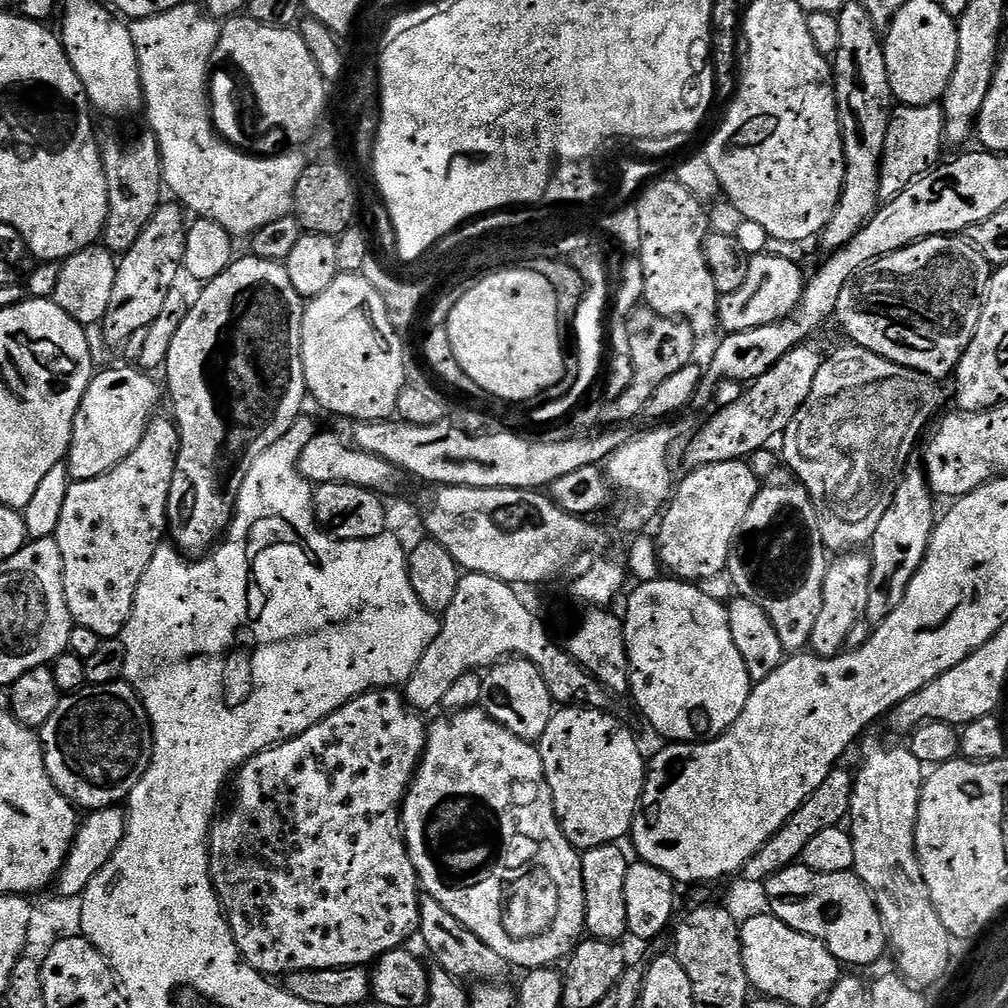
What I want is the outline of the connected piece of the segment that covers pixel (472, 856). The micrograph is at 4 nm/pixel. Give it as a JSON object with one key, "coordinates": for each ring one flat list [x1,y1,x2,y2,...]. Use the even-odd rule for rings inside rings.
{"coordinates":[[475,706,444,714,441,720,427,725,424,738,424,756,416,765,416,774,408,786,408,793,404,796,402,809,402,823,404,825,404,841,408,847,410,858,414,862,414,870,420,879,421,889,427,895,433,896,466,930,470,930,494,954,502,954,506,962,513,969,527,970,529,968,550,968,559,965,561,961,572,955,573,948,580,943,585,935,584,919,586,918,586,898,584,897,584,883,582,882,581,853,568,841,554,810,554,798,546,778,546,770,542,766,540,749,533,741,518,738,518,734,510,734,506,726,494,722,490,714]]}

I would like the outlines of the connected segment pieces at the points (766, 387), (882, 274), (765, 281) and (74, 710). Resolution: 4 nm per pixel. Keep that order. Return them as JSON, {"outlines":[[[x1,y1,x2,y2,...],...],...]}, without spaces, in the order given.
{"outlines":[[[805,342,799,348,790,350,782,362,778,362,762,378,751,381,747,385,744,395,738,398,730,406,720,408,717,416,712,417,706,424,692,436,692,441,688,444,688,449,684,452,684,460,689,465,689,469,696,469,704,466,710,466,714,463,722,463,727,460,739,460,748,458,752,452,758,451,759,448,767,449,772,443,771,440,779,437,786,430,786,426,798,414,800,407,810,398,810,386,814,386,814,377,818,374,822,363,822,355,816,348,811,348,811,343]],[[963,235,928,236,917,244,891,252,866,265,849,282,846,290,838,294,834,320,844,327,845,334,852,339,849,341,855,347,870,350,898,366,918,370,940,382,943,376,951,377,955,373,962,354,972,340,993,271,993,265]],[[761,254,747,261,748,273,740,285,720,296,719,327,725,333,738,330,754,330,754,326,766,326,786,319,798,306,804,294,806,272,803,272,788,256]],[[127,682,88,684,76,692,69,692,61,695,60,701,58,702,58,710,54,710,54,714,50,714,50,722,46,722,44,727,39,729,38,732,40,746,44,750,44,765,50,774,50,778,54,782,54,786,71,802,71,804,80,810,111,808,119,805,121,802,127,801,128,796,134,790,134,786,138,786,138,782,146,774,146,770,152,761,152,733,149,731,148,727,148,712,144,708,144,701,141,700,140,695,138,695]]]}

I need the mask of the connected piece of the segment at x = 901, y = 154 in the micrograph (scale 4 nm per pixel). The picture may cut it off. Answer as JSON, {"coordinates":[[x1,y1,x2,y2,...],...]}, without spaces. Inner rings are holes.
{"coordinates":[[939,103,897,107,892,121,888,124,886,146,880,159,879,199,884,202,894,199,898,194,902,194,902,190,906,190,906,186,937,167,943,148,946,148,944,109]]}

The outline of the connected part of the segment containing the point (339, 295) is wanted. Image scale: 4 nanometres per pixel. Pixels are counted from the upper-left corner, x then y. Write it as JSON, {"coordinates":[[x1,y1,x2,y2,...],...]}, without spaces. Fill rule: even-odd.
{"coordinates":[[341,272,330,282,329,288,322,290,313,300,307,301,304,306,304,317,300,327,300,349,302,350,302,366,306,374,308,383,308,396,316,399,328,412,333,412,336,416,345,416,345,421,353,420,387,420,395,413,398,394,404,389,406,377,404,377,404,344,401,333,394,330,390,322,390,314,386,310,386,302,382,302,382,294,370,286,370,282,363,274,358,272]]}

